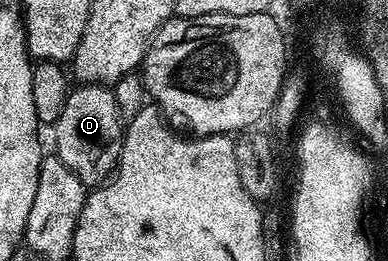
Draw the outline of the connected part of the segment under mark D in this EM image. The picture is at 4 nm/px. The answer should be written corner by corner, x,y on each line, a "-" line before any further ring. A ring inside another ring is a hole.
82,83
71,88
64,111
60,111
60,119
54,122
52,132
53,152
83,185
97,187
103,184
118,167
124,136
124,121
113,88
106,83

